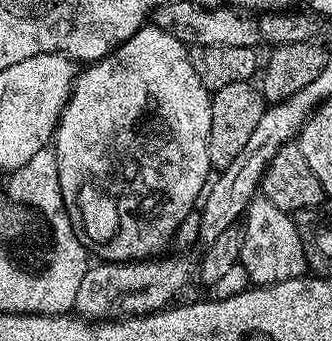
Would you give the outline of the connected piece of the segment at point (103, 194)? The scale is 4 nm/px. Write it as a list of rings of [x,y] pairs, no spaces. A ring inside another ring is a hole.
[[[147,24],[142,29],[136,31],[133,37],[116,45],[115,49],[105,58],[100,58],[94,64],[88,65],[87,70],[78,75],[71,91],[71,96],[63,113],[59,117],[58,127],[53,135],[53,149],[56,156],[57,168],[59,169],[58,186],[68,199],[75,198],[75,206],[79,209],[78,225],[83,225],[82,237],[89,247],[90,253],[99,258],[104,258],[107,262],[127,263],[127,251],[143,250],[145,259],[154,259],[162,255],[167,245],[172,245],[173,239],[178,232],[178,226],[191,211],[197,206],[195,194],[202,195],[208,185],[209,177],[212,173],[211,161],[207,156],[207,137],[209,136],[209,124],[211,123],[211,94],[197,80],[197,72],[193,72],[193,64],[188,47],[181,40],[177,40],[173,35],[165,33],[154,24]],[[71,166],[147,166],[147,174],[71,174]]]

